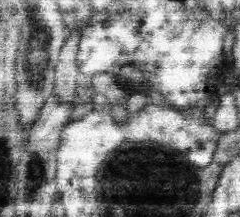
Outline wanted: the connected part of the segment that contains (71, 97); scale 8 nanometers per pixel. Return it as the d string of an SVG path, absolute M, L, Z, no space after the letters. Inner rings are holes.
M80 28L69 30L68 40L62 47L60 62L56 66L56 78L51 92L51 96L57 96L60 102L69 102L75 106L79 104L76 87L82 83L82 75L76 58L82 31Z

